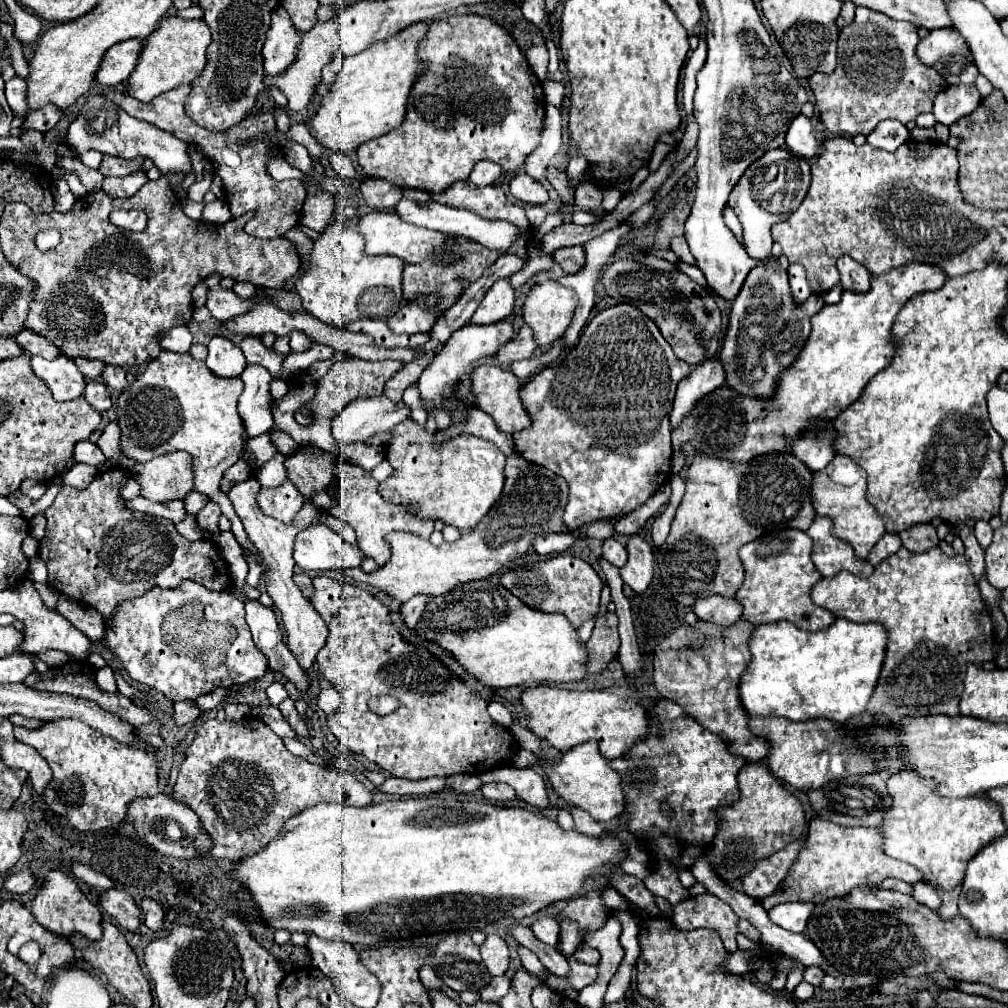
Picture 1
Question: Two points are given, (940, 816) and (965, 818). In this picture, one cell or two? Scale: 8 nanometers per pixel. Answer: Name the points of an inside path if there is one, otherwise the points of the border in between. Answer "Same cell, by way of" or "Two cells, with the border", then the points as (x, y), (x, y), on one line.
Same cell, by way of (951, 826)

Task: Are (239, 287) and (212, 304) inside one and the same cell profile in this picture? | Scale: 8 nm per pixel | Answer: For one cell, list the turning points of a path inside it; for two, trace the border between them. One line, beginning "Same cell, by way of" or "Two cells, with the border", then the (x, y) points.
Two cells, with the border (232, 289), (243, 300), (252, 299), (256, 295), (258, 289)

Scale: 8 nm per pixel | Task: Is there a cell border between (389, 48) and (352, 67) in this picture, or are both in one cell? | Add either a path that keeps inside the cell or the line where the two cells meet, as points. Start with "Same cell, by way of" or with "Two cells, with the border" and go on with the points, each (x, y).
Same cell, by way of (376, 67)

